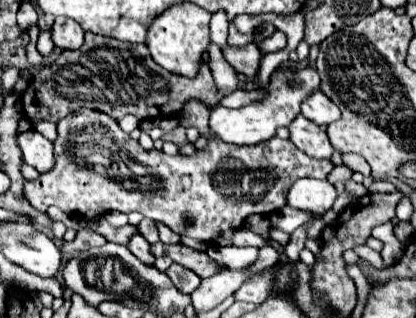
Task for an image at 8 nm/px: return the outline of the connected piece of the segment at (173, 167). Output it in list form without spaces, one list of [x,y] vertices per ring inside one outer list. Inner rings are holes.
[[[81,109],[79,113],[65,117],[65,121],[57,125],[57,131],[55,169],[51,173],[41,173],[35,181],[25,181],[25,197],[37,211],[47,211],[51,205],[55,205],[63,211],[79,213],[87,221],[101,217],[107,211],[139,211],[143,217],[167,225],[177,235],[189,235],[197,241],[217,247],[231,245],[233,233],[245,225],[249,215],[271,215],[283,209],[287,205],[287,193],[297,179],[327,179],[335,167],[331,161],[313,161],[295,149],[293,141],[289,139],[273,137],[271,141],[259,143],[255,147],[239,147],[223,143],[212,130],[210,153],[209,149],[204,149],[191,157],[169,157],[155,149],[143,151],[141,145],[133,141],[115,119],[91,109]],[[91,125],[103,125],[103,129],[111,133],[111,141],[115,141],[115,145],[123,145],[123,153],[127,153],[135,165],[151,169],[151,177],[159,181],[159,185],[155,185],[155,193],[127,189],[123,181],[115,181],[115,177],[107,177],[107,173],[99,173],[99,177],[95,177],[95,169],[87,169],[87,165],[79,165],[79,161],[75,161],[75,133],[87,133]]]

